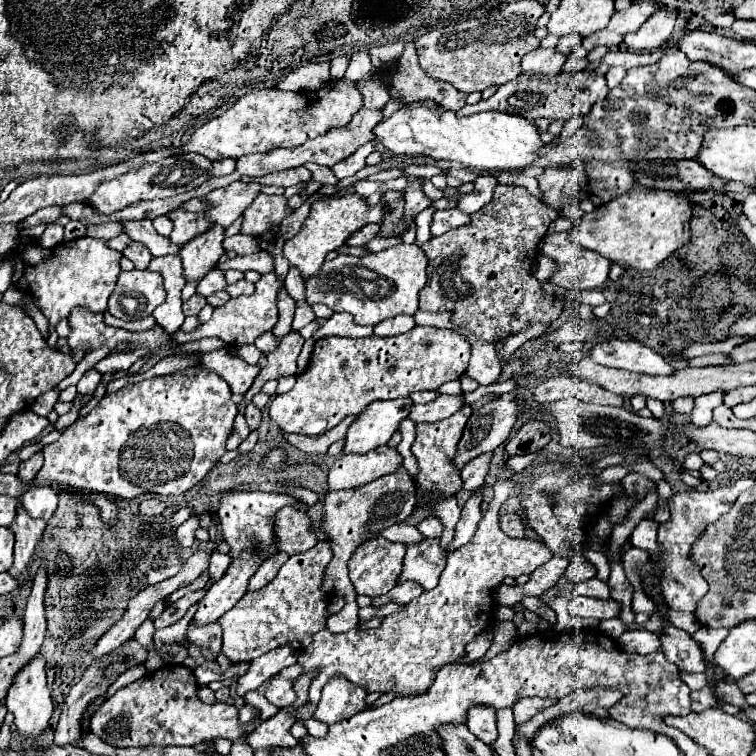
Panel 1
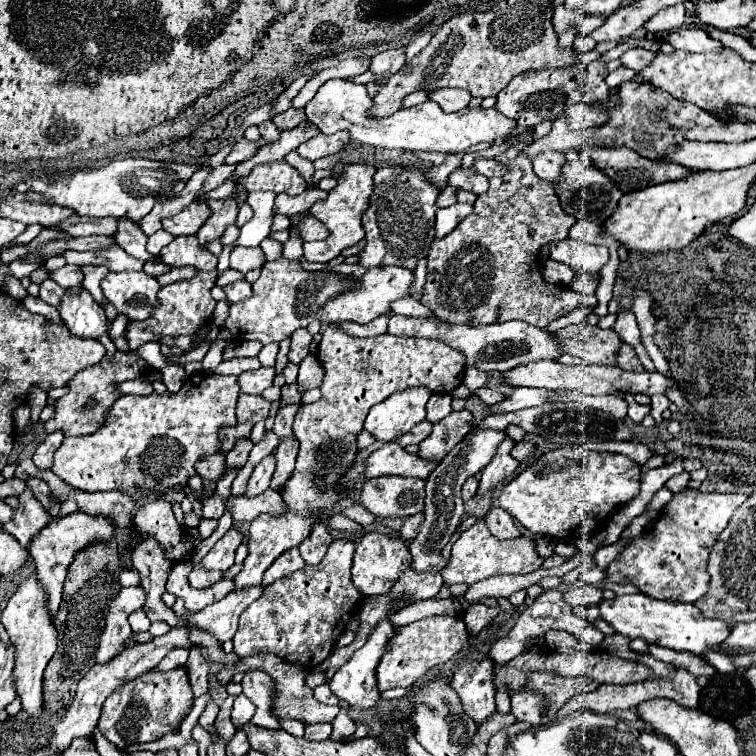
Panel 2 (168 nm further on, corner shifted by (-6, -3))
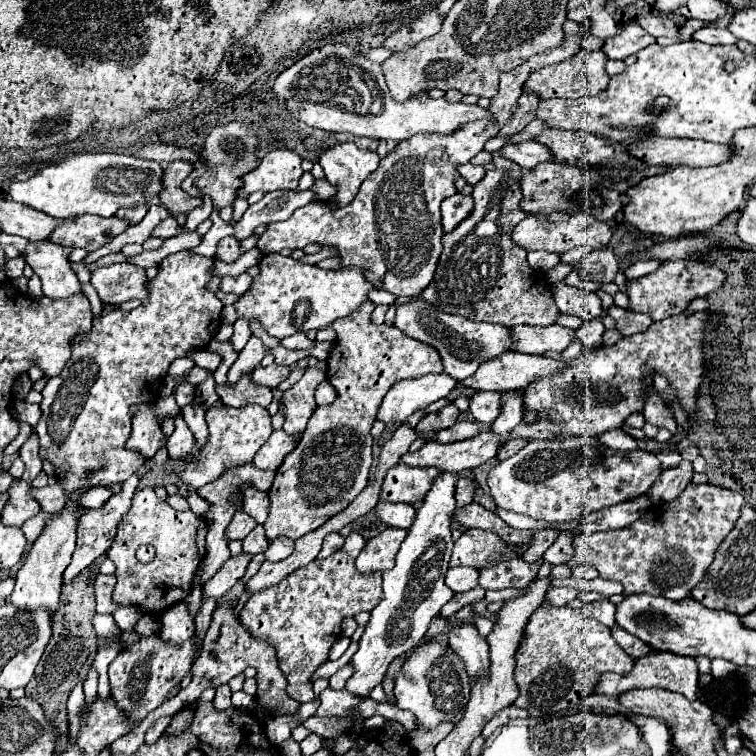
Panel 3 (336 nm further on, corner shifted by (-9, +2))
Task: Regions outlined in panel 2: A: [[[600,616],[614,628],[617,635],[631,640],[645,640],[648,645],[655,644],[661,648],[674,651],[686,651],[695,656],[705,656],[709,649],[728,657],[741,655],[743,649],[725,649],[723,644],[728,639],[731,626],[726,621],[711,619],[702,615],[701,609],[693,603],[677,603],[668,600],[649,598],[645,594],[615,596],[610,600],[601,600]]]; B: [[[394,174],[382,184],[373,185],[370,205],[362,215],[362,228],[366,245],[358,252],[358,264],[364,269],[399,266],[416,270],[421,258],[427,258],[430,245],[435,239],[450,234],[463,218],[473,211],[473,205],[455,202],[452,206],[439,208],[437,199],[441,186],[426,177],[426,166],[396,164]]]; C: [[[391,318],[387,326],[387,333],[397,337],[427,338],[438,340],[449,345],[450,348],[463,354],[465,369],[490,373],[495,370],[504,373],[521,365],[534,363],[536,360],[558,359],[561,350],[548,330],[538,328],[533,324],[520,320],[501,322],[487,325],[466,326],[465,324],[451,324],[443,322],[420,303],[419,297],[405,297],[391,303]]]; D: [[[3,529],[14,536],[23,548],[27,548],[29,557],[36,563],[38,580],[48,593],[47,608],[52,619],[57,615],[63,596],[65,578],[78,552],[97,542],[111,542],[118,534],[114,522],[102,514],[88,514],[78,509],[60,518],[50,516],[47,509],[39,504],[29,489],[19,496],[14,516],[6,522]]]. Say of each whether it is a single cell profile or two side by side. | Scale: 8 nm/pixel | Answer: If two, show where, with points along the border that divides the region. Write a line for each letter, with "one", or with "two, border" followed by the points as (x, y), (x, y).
A: one
B: two, border (439, 209), (434, 215), (434, 229), (437, 238)
C: two, border (392, 314), (413, 316), (433, 317)
D: two, border (53, 517), (32, 537), (28, 548)

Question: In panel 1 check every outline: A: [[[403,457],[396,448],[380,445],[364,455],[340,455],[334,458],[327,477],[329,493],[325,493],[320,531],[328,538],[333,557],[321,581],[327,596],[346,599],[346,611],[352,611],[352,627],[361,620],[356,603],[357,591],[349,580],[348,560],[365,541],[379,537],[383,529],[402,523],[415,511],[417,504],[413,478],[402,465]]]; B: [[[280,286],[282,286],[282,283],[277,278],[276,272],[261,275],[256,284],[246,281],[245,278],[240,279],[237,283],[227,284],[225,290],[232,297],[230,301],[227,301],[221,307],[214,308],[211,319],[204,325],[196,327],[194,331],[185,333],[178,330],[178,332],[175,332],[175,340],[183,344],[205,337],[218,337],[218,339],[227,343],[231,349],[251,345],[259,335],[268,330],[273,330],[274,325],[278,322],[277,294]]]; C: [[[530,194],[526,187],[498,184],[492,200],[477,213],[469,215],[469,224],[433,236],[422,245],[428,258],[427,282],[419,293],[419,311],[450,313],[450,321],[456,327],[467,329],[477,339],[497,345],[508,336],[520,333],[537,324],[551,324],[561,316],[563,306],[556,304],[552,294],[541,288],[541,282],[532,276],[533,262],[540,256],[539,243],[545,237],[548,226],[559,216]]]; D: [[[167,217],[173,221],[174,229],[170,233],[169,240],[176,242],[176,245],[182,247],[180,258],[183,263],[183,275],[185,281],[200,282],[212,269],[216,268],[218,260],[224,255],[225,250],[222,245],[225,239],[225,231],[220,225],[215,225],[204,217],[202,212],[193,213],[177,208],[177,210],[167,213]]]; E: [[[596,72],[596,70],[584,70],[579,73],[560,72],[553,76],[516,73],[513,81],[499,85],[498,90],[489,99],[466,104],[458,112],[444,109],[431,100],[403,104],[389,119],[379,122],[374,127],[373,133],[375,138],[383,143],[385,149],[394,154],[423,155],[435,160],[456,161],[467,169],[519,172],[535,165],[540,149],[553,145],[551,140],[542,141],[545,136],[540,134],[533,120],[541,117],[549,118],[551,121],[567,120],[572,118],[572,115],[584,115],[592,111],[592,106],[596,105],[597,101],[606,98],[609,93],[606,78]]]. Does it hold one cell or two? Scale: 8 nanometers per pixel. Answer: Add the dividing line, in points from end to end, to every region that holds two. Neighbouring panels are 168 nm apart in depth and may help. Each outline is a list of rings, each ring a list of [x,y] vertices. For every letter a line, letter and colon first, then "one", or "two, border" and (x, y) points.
A: two, border (401, 463), (393, 472), (380, 476), (358, 488), (338, 489), (329, 492)
B: two, border (255, 284), (254, 290), (250, 294), (234, 296), (232, 298)
C: one
D: two, border (213, 224), (205, 232), (193, 237), (181, 246)
E: two, border (454, 113), (461, 117), (483, 110), (497, 110), (513, 115), (525, 116), (532, 120)

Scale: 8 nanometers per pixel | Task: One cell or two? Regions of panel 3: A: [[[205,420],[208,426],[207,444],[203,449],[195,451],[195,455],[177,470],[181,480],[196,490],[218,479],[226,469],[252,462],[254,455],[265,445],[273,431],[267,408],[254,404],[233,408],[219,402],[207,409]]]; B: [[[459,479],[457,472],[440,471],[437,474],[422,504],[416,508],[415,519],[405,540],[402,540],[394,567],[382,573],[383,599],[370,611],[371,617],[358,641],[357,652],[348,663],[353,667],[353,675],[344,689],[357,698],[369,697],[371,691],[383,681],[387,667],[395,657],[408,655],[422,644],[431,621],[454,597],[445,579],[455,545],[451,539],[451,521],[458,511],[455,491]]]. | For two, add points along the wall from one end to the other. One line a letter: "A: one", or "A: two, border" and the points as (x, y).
A: one
B: one

